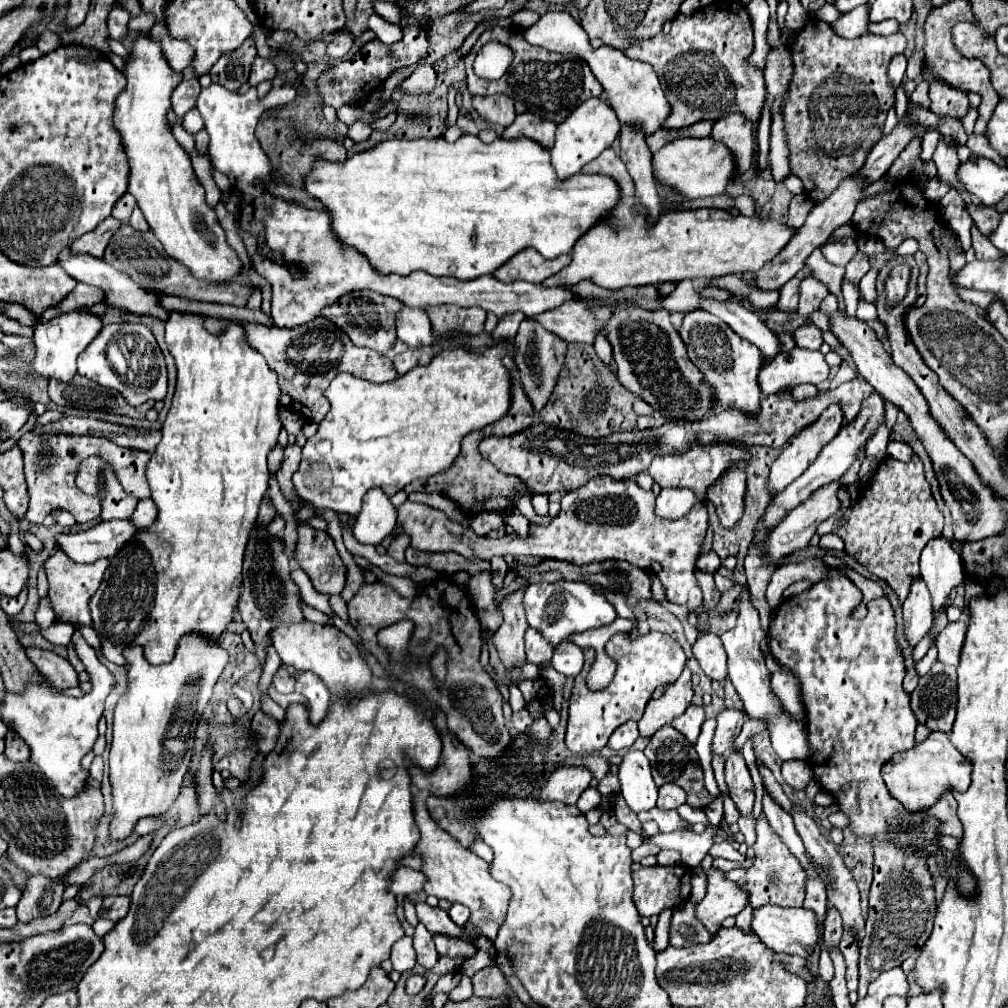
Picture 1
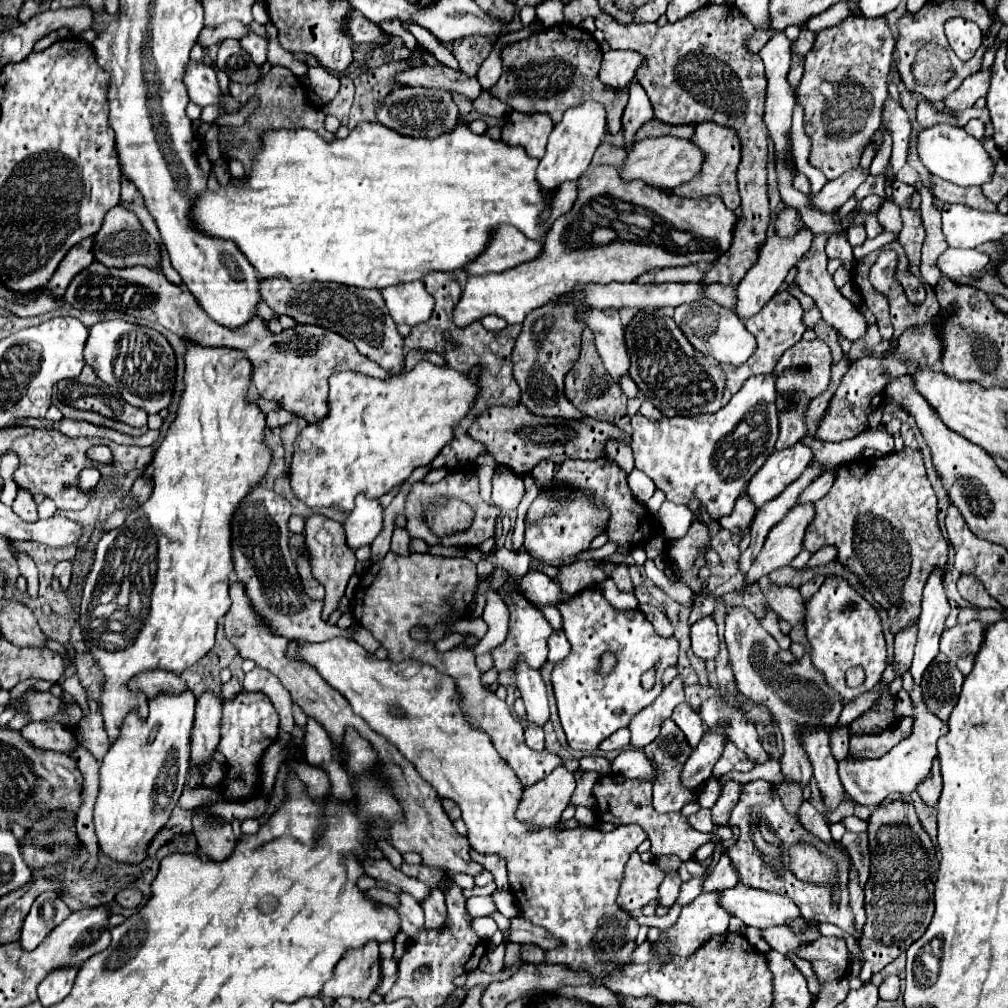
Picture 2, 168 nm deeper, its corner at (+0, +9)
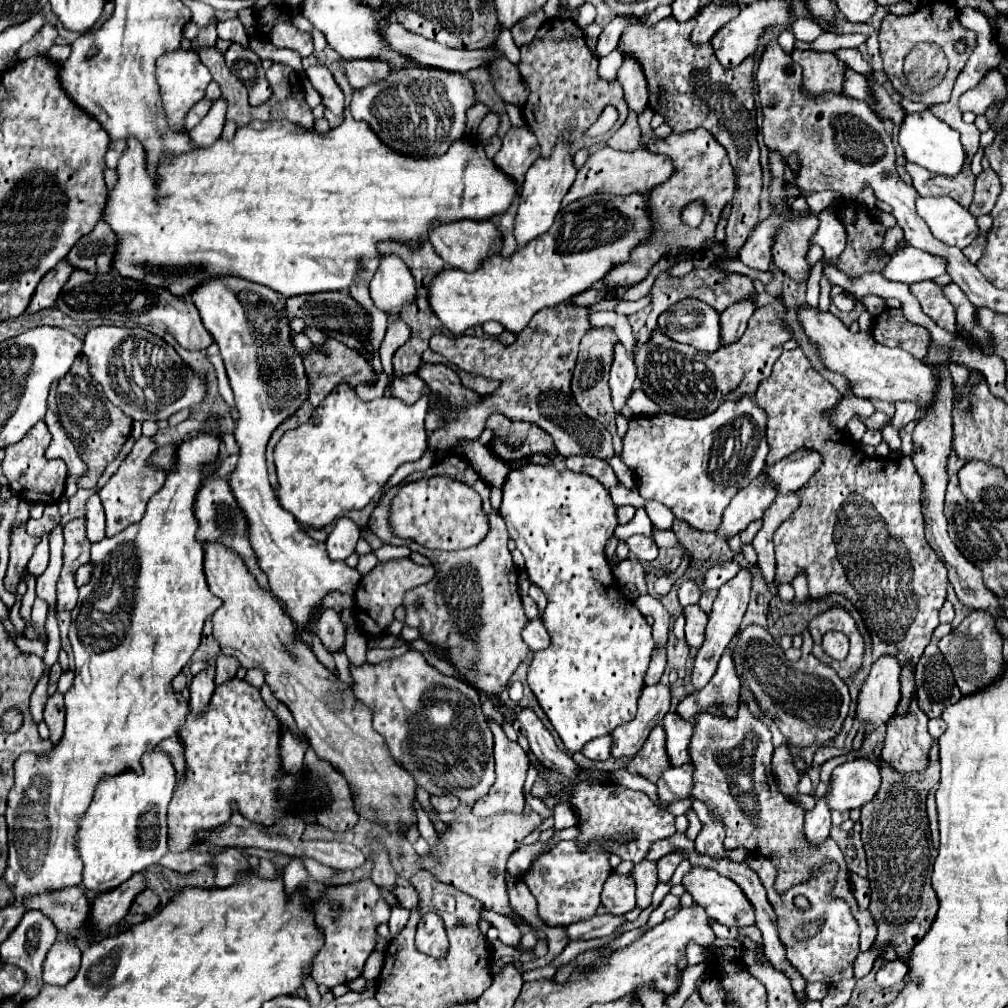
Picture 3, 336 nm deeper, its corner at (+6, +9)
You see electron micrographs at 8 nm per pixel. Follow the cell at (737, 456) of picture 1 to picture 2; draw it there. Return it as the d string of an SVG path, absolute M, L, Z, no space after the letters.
M775 374L747 378L743 388L731 398L731 402L709 416L647 420L637 412L631 418L631 448L635 454L637 470L645 472L655 482L655 486L665 492L669 502L687 504L691 498L697 498L713 520L717 520L719 516L727 516L733 510L737 496L745 490L745 484L775 450L775 440L779 436L779 416L775 408L775 378Z

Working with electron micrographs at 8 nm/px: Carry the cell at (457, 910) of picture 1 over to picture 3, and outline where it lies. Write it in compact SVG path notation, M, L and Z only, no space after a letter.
M483 908L481 910L481 916L487 918L491 922L491 926L495 926L499 930L499 940L505 944L505 946L511 946L511 948L519 948L521 944L521 932L519 928L505 916L499 916L495 912L491 912L489 908Z

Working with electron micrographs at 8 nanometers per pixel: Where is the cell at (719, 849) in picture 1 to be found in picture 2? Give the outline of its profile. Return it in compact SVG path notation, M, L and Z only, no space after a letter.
M609 774L603 776L595 782L593 786L593 796L597 800L597 808L599 808L599 818L603 822L615 822L615 824L639 824L646 832L651 843L651 852L655 856L661 854L675 854L679 856L683 862L691 860L693 854L697 852L699 846L713 842L719 844L721 838L715 832L699 832L695 830L689 822L687 816L683 816L681 812L669 812L669 814L657 814L653 804L651 804L651 788L647 786L639 786L639 784L629 784L629 780L621 780L621 776L617 774Z

